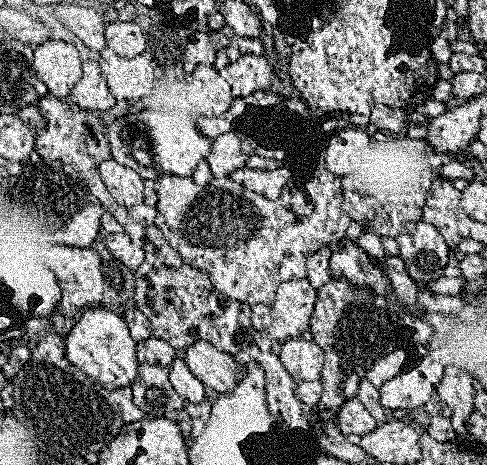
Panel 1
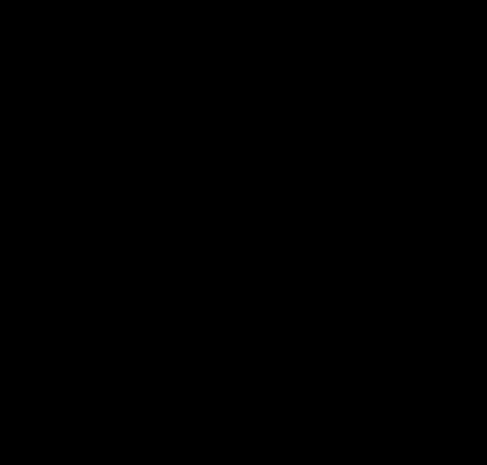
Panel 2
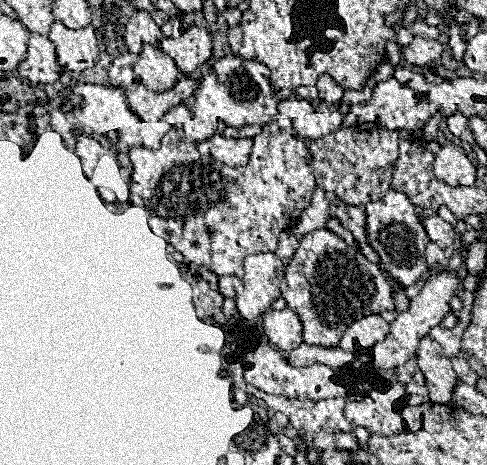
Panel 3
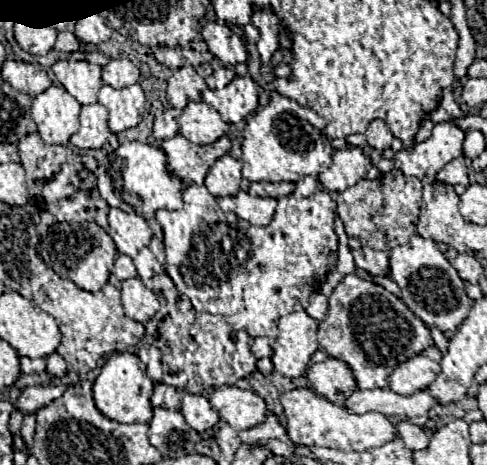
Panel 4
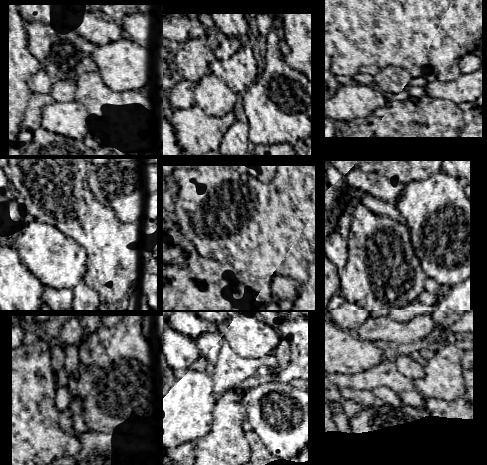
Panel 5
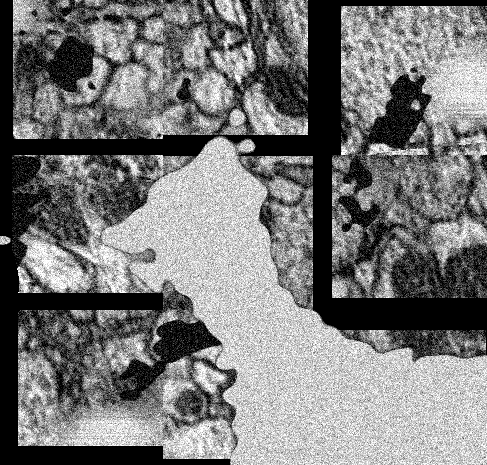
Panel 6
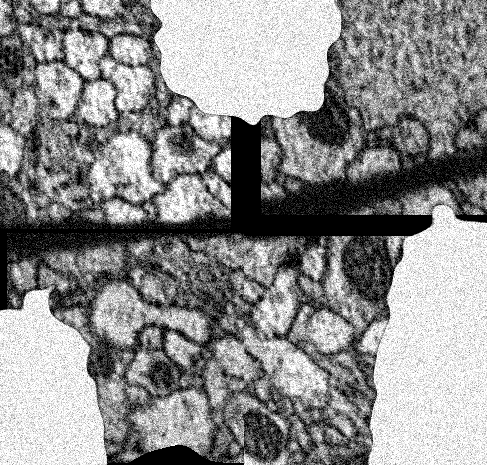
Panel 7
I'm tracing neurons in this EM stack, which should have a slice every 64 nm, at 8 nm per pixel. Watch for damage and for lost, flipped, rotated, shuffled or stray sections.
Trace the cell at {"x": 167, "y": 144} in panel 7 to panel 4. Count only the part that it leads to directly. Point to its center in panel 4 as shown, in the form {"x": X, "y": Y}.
{"x": 185, "y": 160}

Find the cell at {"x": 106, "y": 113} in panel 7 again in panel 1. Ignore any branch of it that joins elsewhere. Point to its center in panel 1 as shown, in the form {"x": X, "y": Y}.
{"x": 90, "y": 94}

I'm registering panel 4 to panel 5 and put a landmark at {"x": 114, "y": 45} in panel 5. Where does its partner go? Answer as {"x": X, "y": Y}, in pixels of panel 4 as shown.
{"x": 49, "y": 96}

